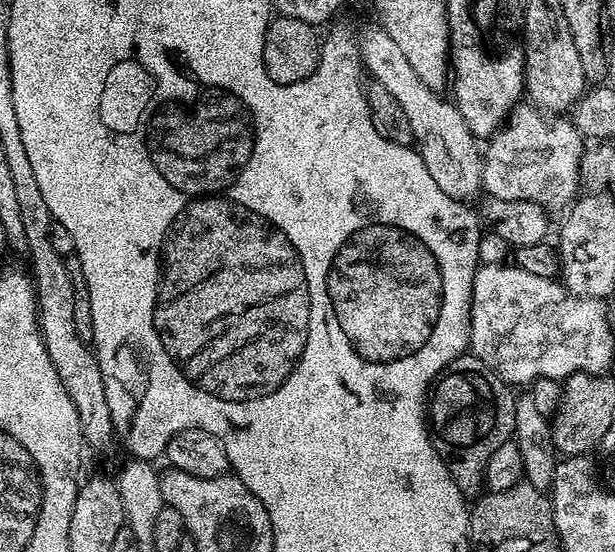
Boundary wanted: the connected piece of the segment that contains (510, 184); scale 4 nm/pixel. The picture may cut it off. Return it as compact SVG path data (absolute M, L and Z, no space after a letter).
M521 103L508 114L508 120L492 134L491 137L487 138L486 145L488 150L485 148L482 153L483 158L483 192L488 192L492 199L496 201L533 201L535 205L541 205L545 211L553 211L552 209L563 210L565 207L573 204L574 198L577 196L576 188L581 188L580 180L580 159L581 154L586 149L586 142L579 138L579 131L577 128L573 128L567 120L564 119L553 119L551 116L545 115L540 112L539 109L533 107L528 103Z

